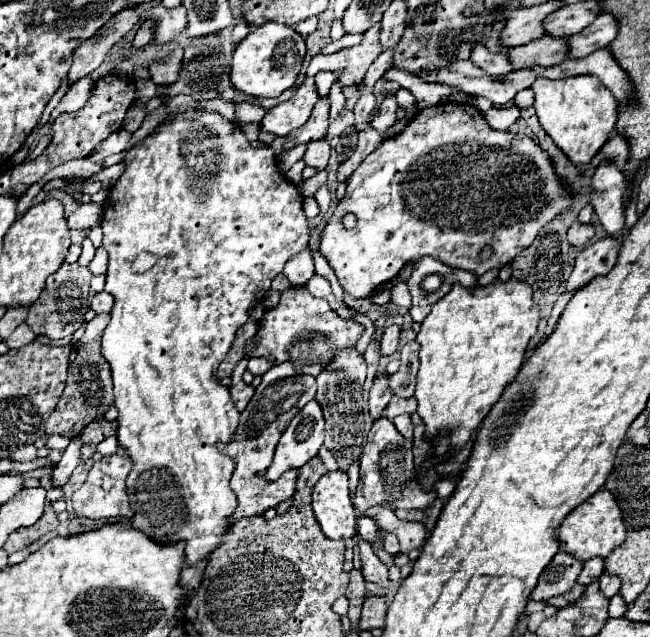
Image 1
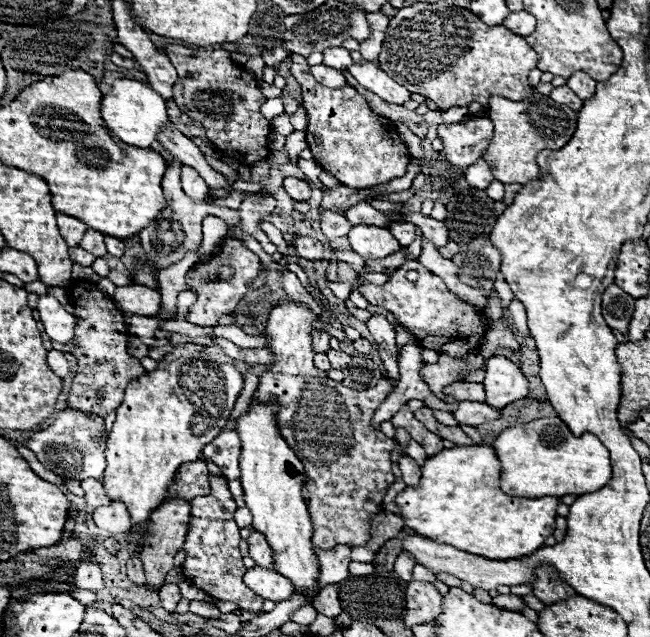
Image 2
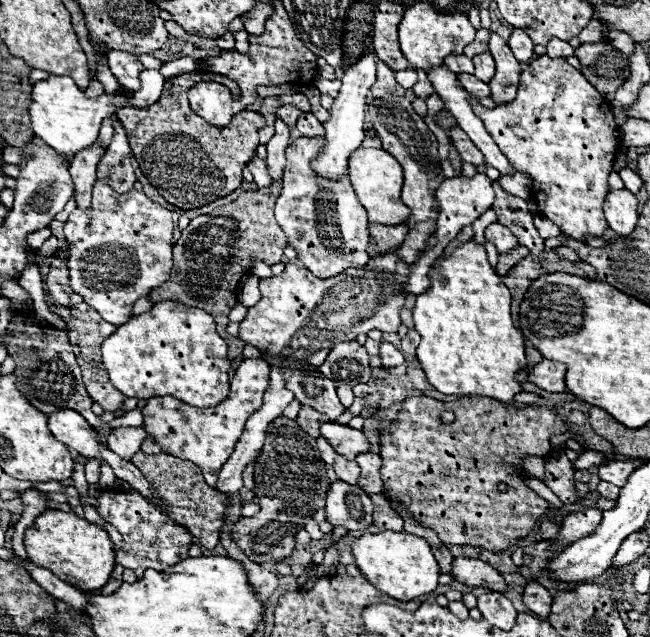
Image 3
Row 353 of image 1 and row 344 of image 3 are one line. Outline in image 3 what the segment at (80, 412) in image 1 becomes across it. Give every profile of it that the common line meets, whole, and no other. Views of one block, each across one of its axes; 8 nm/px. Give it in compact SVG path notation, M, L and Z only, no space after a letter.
M86 302L76 304L74 308L70 308L70 316L68 316L68 328L70 328L70 342L72 342L72 350L76 354L76 360L82 368L82 376L84 376L84 386L88 390L88 394L92 396L94 402L98 402L106 412L114 412L122 406L124 402L124 394L120 394L120 390L116 390L110 380L108 374L102 366L102 354L100 354L100 344L104 342L104 338L108 338L116 326L110 322L104 322L100 318L100 314L96 314L96 310L92 310L92 306L88 306Z

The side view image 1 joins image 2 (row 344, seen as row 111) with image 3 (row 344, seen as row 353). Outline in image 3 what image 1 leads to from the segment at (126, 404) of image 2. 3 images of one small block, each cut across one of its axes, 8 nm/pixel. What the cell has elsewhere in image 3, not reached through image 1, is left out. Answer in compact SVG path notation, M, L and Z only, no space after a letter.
M172 300L154 304L150 312L132 316L126 324L118 326L116 332L102 342L102 362L104 368L108 370L110 382L126 398L148 400L154 396L174 396L196 408L212 408L218 406L228 396L230 388L228 344L218 336L214 318L206 310L184 306Z

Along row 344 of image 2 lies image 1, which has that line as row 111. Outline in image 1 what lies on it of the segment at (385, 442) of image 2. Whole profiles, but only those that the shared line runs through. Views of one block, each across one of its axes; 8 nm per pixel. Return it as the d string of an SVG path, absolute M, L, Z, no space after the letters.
M306 78L288 102L278 104L266 112L266 116L262 118L262 130L272 132L276 136L288 136L292 130L308 122L316 102L318 92L314 78Z

